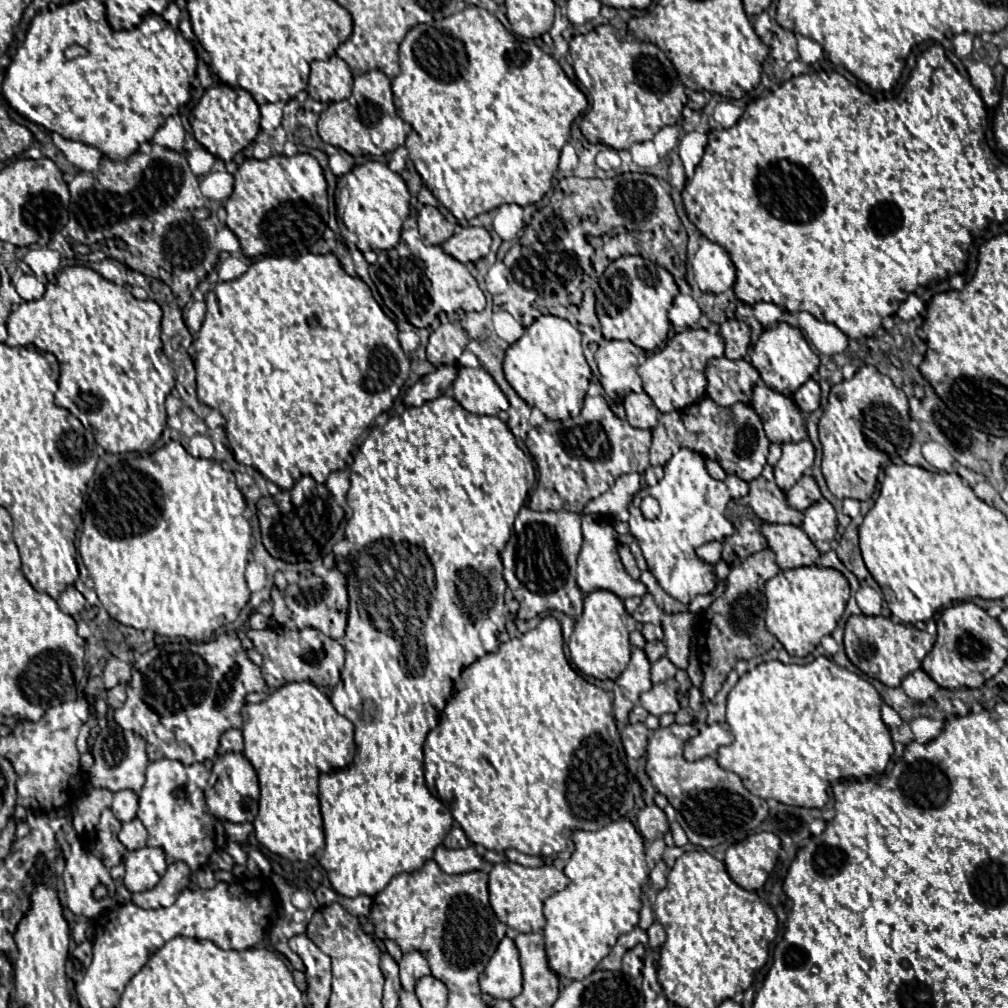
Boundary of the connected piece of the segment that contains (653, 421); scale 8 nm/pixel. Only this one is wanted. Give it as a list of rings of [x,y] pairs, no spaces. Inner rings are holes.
[[[646,392],[640,394],[628,394],[624,398],[624,408],[626,408],[626,420],[634,428],[656,428],[658,424],[658,408],[650,400]]]

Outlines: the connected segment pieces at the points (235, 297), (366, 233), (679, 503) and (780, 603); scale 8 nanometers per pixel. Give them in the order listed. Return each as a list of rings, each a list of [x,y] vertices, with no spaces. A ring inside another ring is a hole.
[[[308,252],[296,257],[296,260],[288,256],[266,256],[250,264],[244,276],[230,282],[218,282],[210,290],[210,294],[206,294],[206,306],[208,310],[198,338],[188,348],[188,354],[196,366],[198,400],[214,410],[220,410],[220,414],[226,418],[226,438],[230,442],[234,458],[244,466],[256,468],[264,478],[272,480],[282,490],[290,490],[294,482],[305,475],[312,476],[318,484],[324,484],[330,472],[344,470],[356,438],[364,434],[364,430],[376,420],[376,416],[392,408],[394,398],[400,394],[404,382],[408,380],[410,360],[400,348],[396,324],[382,312],[366,282],[362,282],[358,276],[348,276],[334,254]]]
[[[368,160],[360,166],[354,166],[348,174],[338,178],[338,181],[350,193],[350,200],[344,212],[340,213],[340,218],[358,236],[358,249],[365,252],[396,248],[402,232],[402,222],[406,220],[410,206],[410,192],[400,174],[392,172],[384,162]]]
[[[680,448],[664,464],[664,478],[656,486],[648,486],[636,492],[630,504],[630,532],[636,536],[642,548],[648,570],[672,598],[690,604],[690,600],[694,600],[698,594],[710,594],[714,590],[714,568],[702,562],[694,550],[712,540],[722,542],[734,532],[732,524],[724,516],[724,510],[732,498],[744,496],[746,492],[748,484],[738,476],[728,476],[724,482],[714,480],[706,472],[704,458],[688,448]],[[648,494],[660,504],[660,514],[654,520],[646,520],[640,512],[640,502]]]
[[[816,564],[780,570],[766,582],[764,592],[768,598],[766,628],[792,656],[808,656],[820,644],[822,636],[832,634],[850,598],[850,586],[844,574]]]

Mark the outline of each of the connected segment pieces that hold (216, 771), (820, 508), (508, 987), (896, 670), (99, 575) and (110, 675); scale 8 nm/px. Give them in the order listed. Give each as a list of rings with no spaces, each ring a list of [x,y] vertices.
[[[222,754],[214,762],[208,780],[208,787],[204,790],[208,810],[218,820],[228,822],[252,822],[258,814],[258,798],[260,798],[260,786],[256,772],[252,764],[244,758],[244,754]]]
[[[820,498],[816,504],[804,510],[804,520],[800,528],[808,534],[808,538],[814,542],[818,552],[828,552],[835,548],[832,545],[836,536],[836,512],[826,498]]]
[[[504,936],[504,940],[500,940],[494,956],[490,958],[484,974],[480,976],[480,988],[482,992],[502,1000],[512,1000],[522,992],[518,948],[512,938]]]
[[[850,616],[844,628],[844,648],[850,662],[886,686],[900,686],[904,676],[918,670],[924,656],[932,650],[934,642],[936,636],[930,636],[926,630],[918,630],[910,624],[896,624],[884,616]]]
[[[168,442],[160,450],[148,454],[148,456],[132,456],[124,454],[120,460],[112,466],[108,466],[100,476],[94,478],[92,488],[88,490],[88,512],[84,514],[84,530],[80,536],[80,546],[78,552],[90,572],[90,578],[94,580],[94,590],[102,602],[102,606],[108,610],[108,614],[118,620],[124,626],[132,626],[136,630],[152,630],[162,636],[184,636],[192,642],[206,642],[210,640],[212,632],[224,624],[230,624],[238,618],[238,612],[246,606],[250,600],[250,590],[244,580],[244,568],[248,564],[248,554],[252,548],[252,530],[248,520],[244,518],[244,496],[236,486],[236,478],[230,470],[222,468],[220,462],[216,460],[206,460],[206,458],[194,458],[190,456],[180,442]]]
[[[110,658],[104,668],[104,686],[114,688],[116,684],[130,682],[132,666],[128,662],[122,662],[120,658]]]

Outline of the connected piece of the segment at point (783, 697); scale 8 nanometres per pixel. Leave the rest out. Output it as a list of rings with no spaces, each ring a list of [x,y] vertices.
[[[818,656],[808,664],[762,662],[746,672],[728,694],[726,722],[734,742],[718,750],[718,764],[738,774],[744,786],[764,800],[774,798],[790,806],[822,808],[828,802],[828,786],[832,780],[840,776],[872,776],[884,772],[894,754],[894,746],[880,718],[880,706],[882,698],[870,682],[826,656]]]

